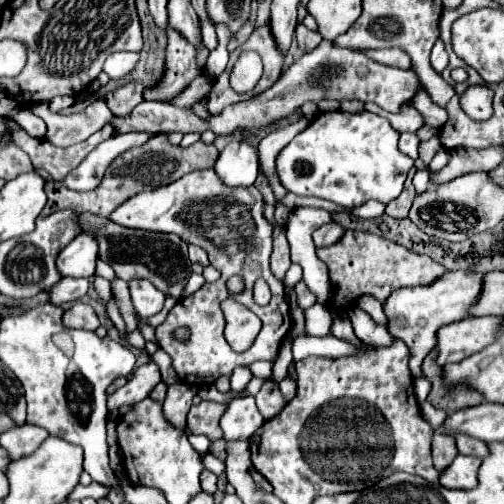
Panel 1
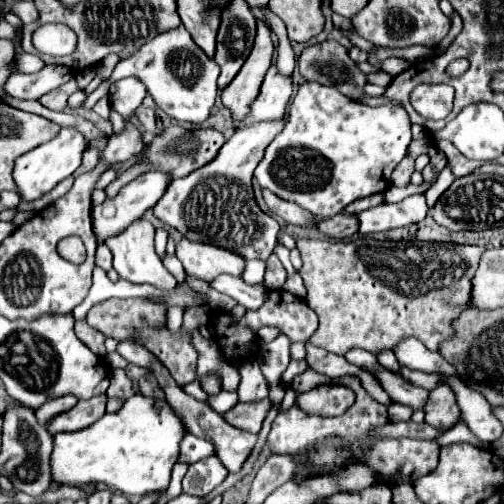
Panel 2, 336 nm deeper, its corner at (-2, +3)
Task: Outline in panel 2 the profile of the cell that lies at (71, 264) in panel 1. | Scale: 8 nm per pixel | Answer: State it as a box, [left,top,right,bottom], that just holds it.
[91,171,171,243]

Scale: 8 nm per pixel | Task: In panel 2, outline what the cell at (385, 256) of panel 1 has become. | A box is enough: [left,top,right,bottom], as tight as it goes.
[297,237,485,355]

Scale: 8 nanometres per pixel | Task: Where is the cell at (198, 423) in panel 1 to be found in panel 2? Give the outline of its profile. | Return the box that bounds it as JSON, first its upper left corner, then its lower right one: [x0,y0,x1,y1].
[223,399,271,433]

